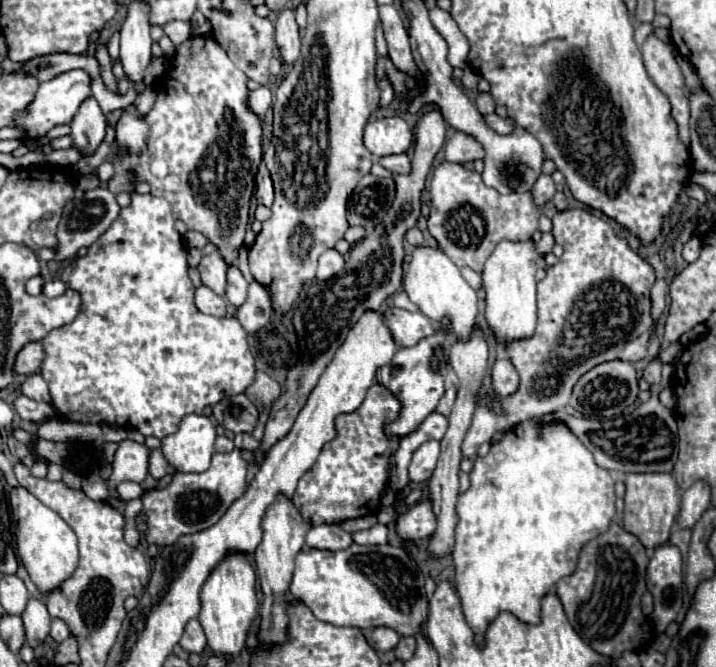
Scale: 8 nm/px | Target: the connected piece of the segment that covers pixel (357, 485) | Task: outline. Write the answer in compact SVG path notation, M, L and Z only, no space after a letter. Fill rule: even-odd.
M374 383L368 389L368 395L364 403L352 411L336 417L336 439L324 443L316 463L312 469L308 469L296 487L296 495L292 497L292 503L298 507L300 515L308 519L310 525L332 525L332 523L342 523L348 519L356 517L366 517L366 515L376 515L380 511L380 497L388 485L388 471L390 471L390 457L396 453L400 437L392 437L384 433L384 427L394 423L400 415L400 401L392 391L388 391L384 385Z

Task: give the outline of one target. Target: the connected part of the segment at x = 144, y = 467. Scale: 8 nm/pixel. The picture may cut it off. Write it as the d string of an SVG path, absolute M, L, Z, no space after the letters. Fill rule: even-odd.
M130 439L120 441L112 461L112 475L106 481L110 497L118 497L116 487L122 481L130 479L142 483L146 475L148 475L148 447Z

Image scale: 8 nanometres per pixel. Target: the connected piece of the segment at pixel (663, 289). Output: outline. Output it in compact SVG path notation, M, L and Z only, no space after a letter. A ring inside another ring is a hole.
M656 279L652 287L652 317L658 321L666 307L666 293L668 293L668 283L666 279Z

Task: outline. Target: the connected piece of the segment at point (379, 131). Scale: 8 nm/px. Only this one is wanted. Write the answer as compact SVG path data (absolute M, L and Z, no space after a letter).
M384 117L370 121L364 127L364 145L374 157L406 153L412 147L414 135L402 117Z

